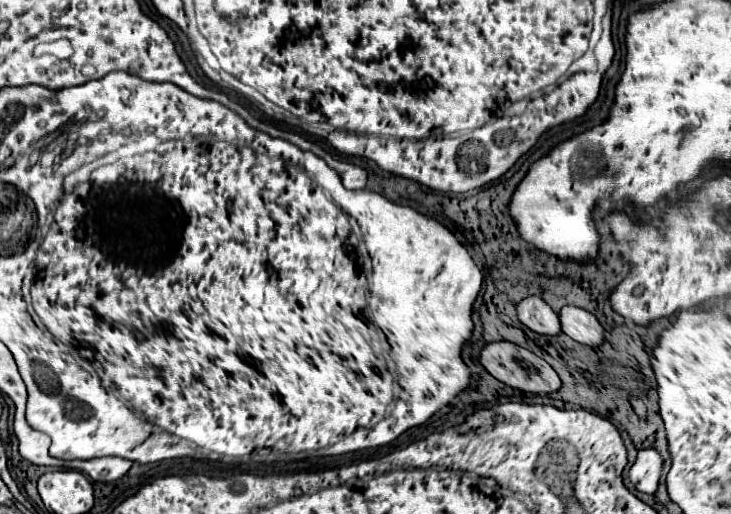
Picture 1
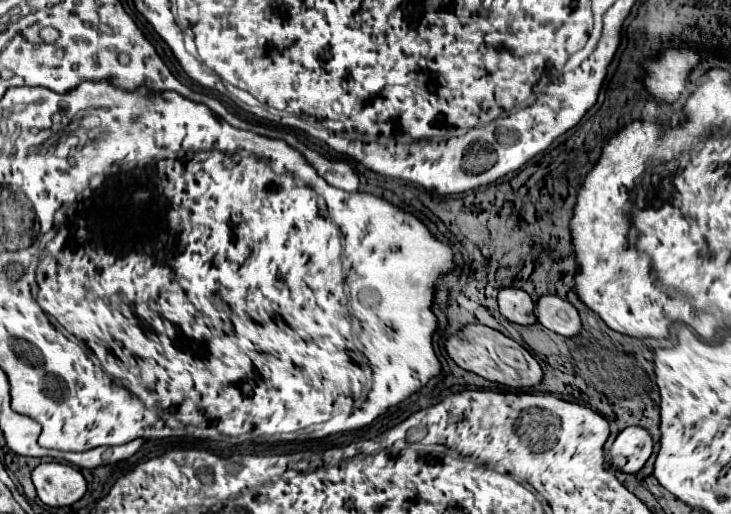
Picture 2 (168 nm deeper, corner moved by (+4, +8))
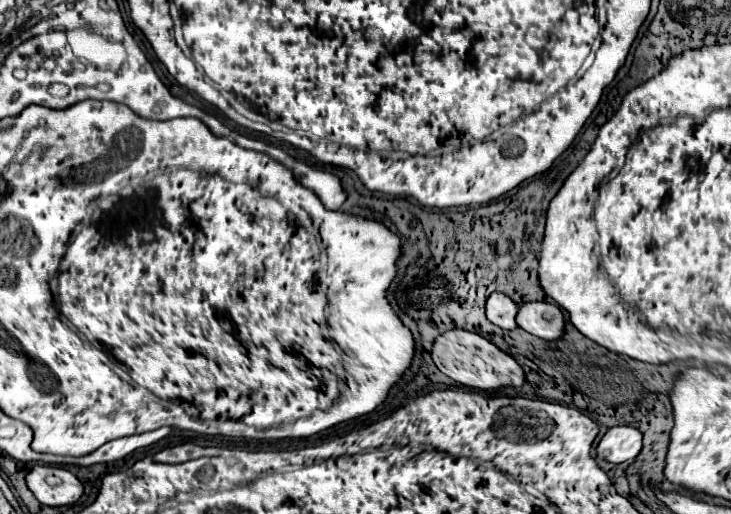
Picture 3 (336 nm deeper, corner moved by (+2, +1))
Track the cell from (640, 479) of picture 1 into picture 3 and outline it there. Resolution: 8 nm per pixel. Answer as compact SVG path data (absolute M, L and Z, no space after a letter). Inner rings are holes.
M630 425L610 427L600 443L596 445L596 455L610 463L634 461L642 449L642 433Z

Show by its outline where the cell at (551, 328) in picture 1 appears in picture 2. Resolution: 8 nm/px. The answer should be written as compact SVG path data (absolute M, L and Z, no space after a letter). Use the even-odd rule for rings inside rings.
M504 288L498 294L498 306L504 318L510 322L522 324L522 326L532 326L538 322L534 314L534 300L530 298L528 292L520 288Z

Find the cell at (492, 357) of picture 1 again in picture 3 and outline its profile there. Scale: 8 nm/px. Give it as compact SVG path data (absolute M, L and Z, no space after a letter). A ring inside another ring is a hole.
M450 329L434 339L430 355L432 355L434 365L444 375L472 389L498 389L498 387L508 387L508 385L520 387L524 383L522 367L510 355L502 353L496 345L480 337L478 333L470 333L464 329Z

